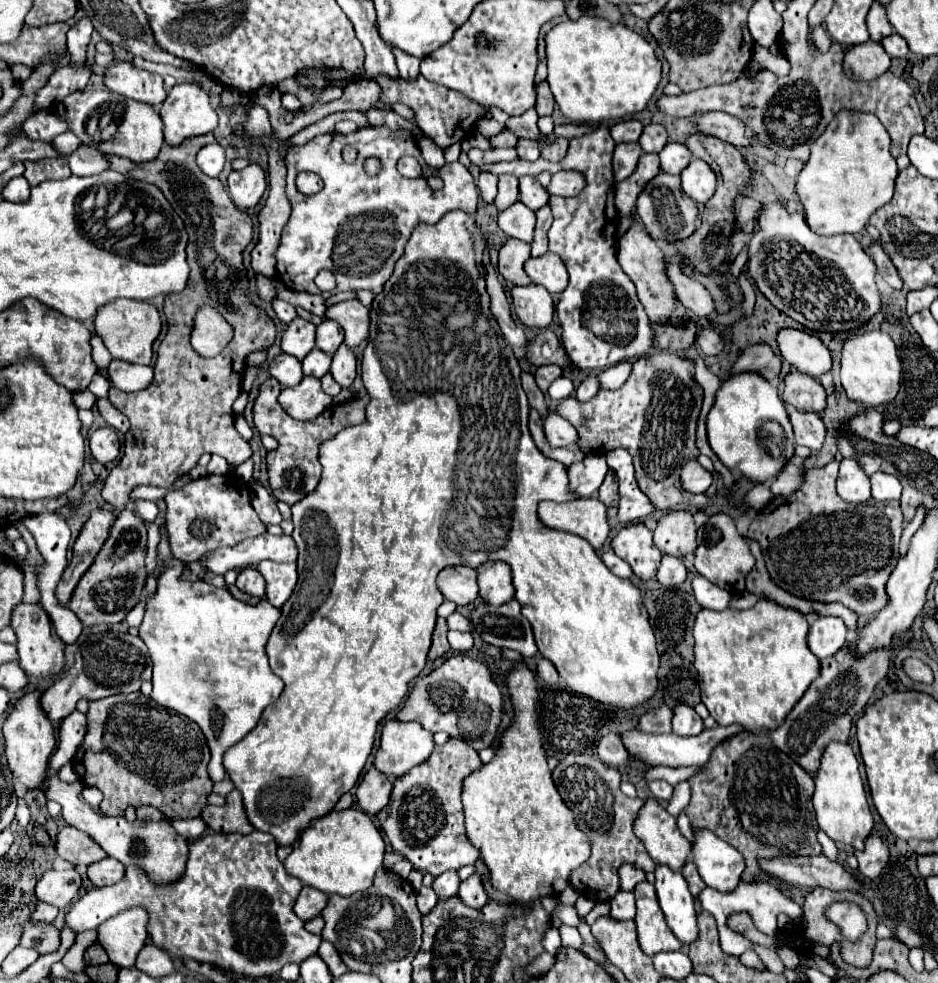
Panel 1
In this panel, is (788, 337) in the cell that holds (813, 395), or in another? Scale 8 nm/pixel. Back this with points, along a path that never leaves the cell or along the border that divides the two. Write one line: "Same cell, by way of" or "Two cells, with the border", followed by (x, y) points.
Two cells, with the border (792, 367), (795, 367), (797, 370), (799, 370), (799, 372), (802, 372), (803, 374), (808, 374), (813, 378), (818, 378)

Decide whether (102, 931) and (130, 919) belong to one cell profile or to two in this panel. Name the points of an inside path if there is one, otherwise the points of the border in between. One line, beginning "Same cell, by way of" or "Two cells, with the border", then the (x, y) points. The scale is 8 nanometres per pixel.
Same cell, by way of (116, 924)

